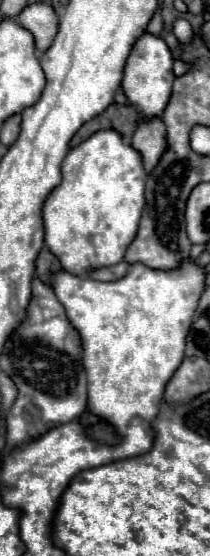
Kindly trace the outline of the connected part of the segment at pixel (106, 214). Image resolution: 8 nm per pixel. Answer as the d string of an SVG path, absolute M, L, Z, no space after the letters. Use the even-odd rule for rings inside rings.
M98 130L82 144L74 146L62 162L62 184L52 190L48 200L44 202L44 244L56 254L62 262L62 268L80 274L90 268L112 266L124 260L124 252L134 240L134 232L138 230L138 220L144 208L144 186L146 186L146 170L142 164L142 156L136 148L124 142L122 134L116 130Z

